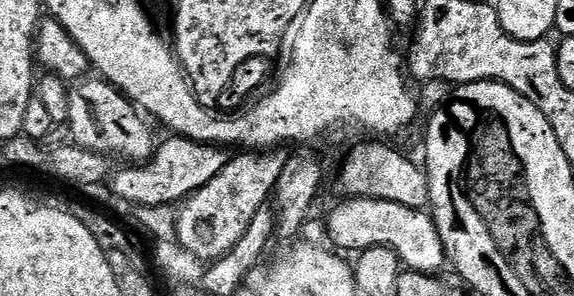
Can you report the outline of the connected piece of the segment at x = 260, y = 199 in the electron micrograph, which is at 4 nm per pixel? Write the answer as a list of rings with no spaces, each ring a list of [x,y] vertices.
[[[283,148],[234,155],[205,187],[196,190],[180,207],[177,217],[178,245],[204,262],[214,262],[240,241],[257,210],[274,193],[290,153]]]

